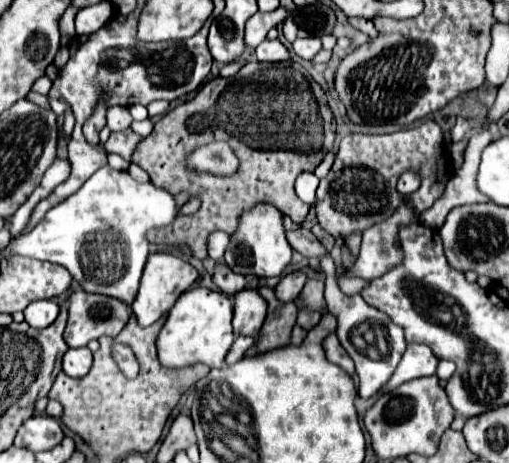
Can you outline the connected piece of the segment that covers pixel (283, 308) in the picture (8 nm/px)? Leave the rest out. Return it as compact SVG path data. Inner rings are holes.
M260 287L258 291L268 301L268 317L254 343L254 351L268 353L272 349L280 349L290 343L290 331L296 323L298 307L294 303L278 301L274 295L274 289L270 287Z

